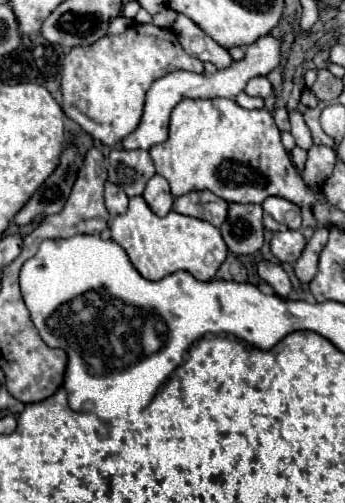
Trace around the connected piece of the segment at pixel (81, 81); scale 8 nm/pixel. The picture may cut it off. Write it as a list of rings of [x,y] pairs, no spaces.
[[[133,24],[123,34],[103,36],[89,48],[71,48],[63,60],[63,112],[101,144],[117,146],[137,128],[149,86],[181,68],[201,74],[203,62],[189,56],[171,30]]]

